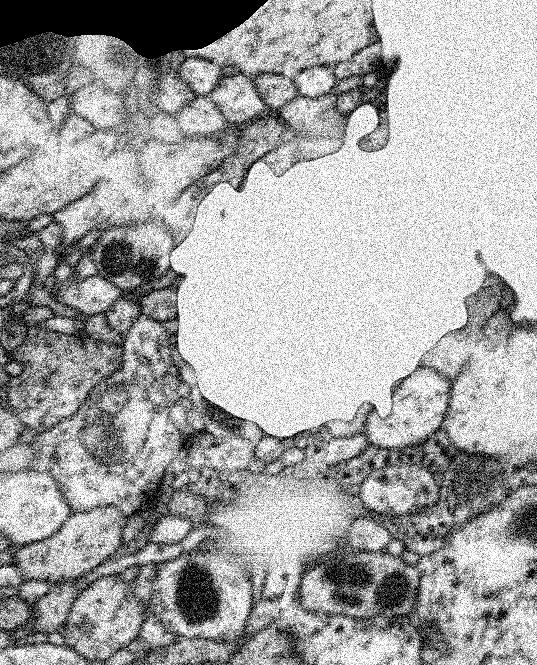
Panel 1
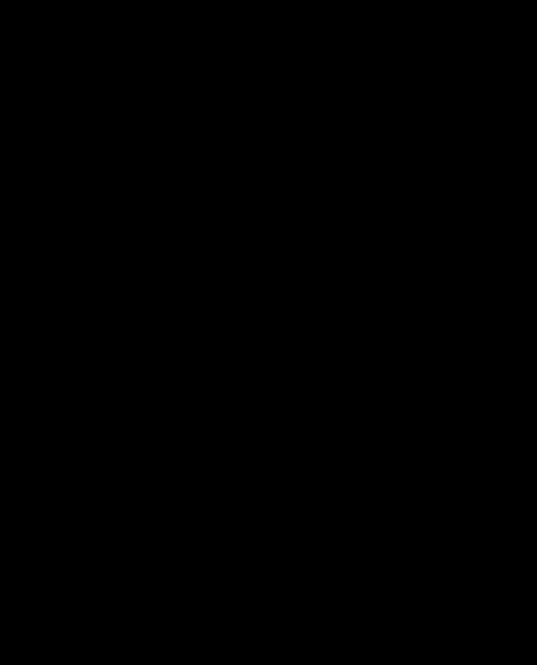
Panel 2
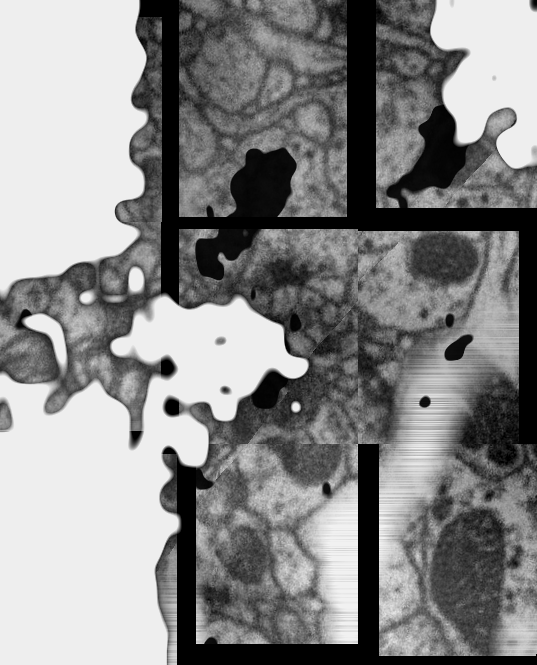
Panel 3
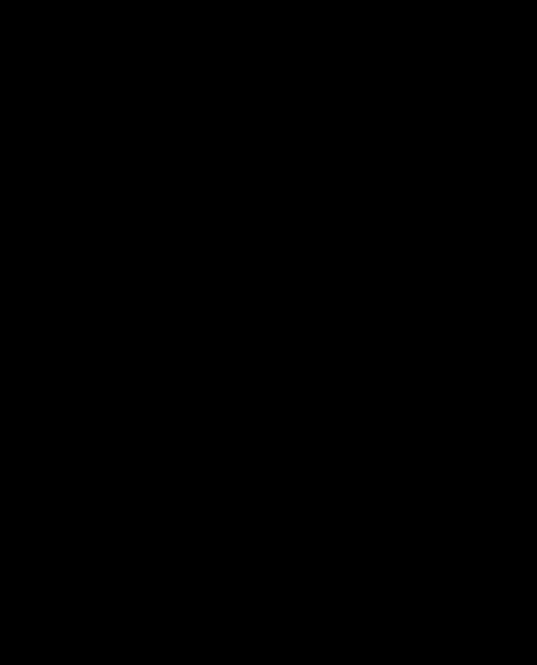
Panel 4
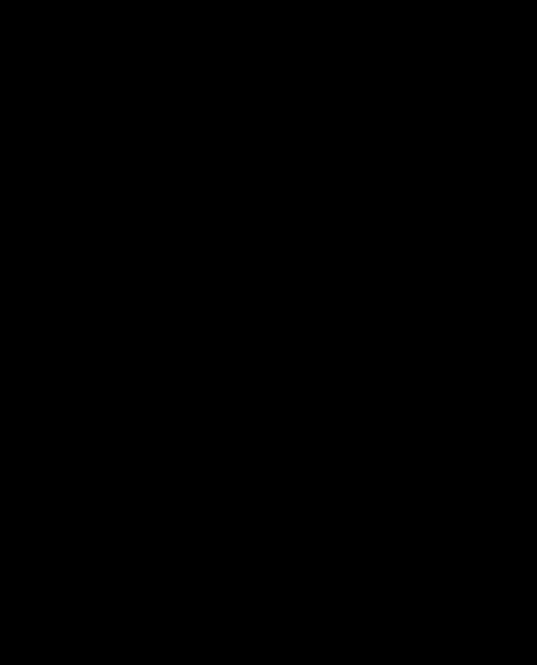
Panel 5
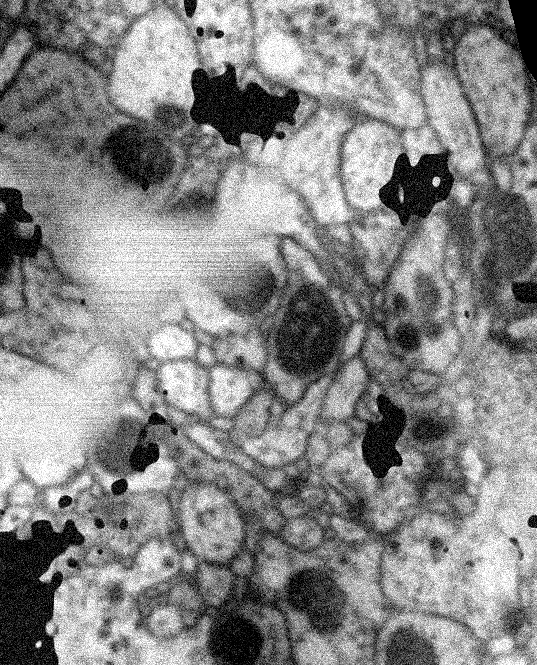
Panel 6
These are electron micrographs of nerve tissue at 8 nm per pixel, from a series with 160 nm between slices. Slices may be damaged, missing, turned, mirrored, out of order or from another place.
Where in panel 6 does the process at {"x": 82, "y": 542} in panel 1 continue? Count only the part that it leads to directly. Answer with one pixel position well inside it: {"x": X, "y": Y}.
{"x": 433, "y": 662}

